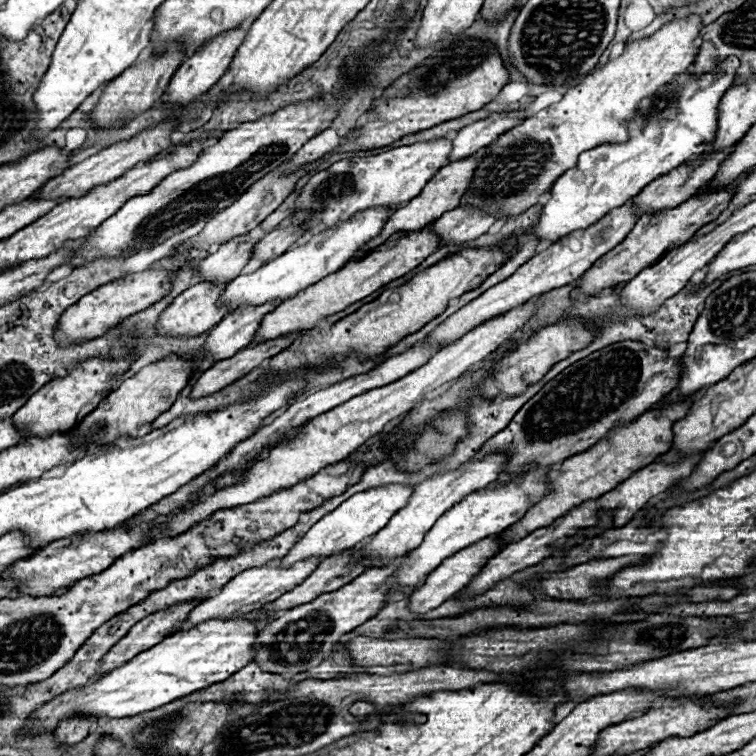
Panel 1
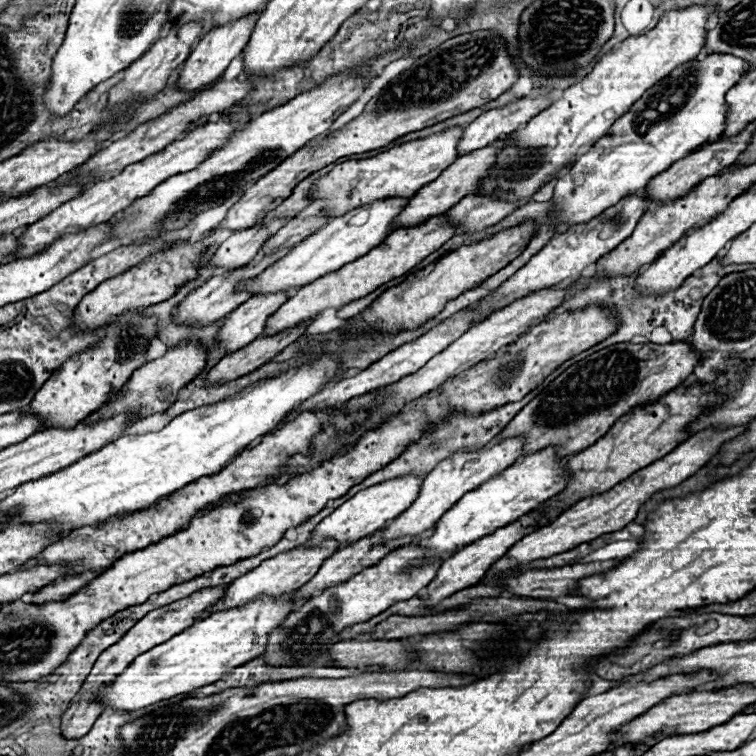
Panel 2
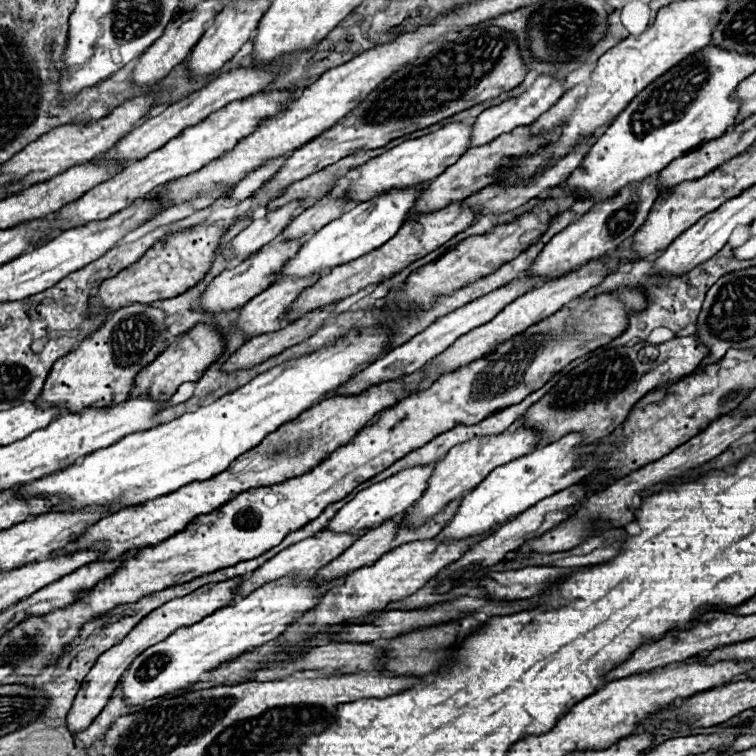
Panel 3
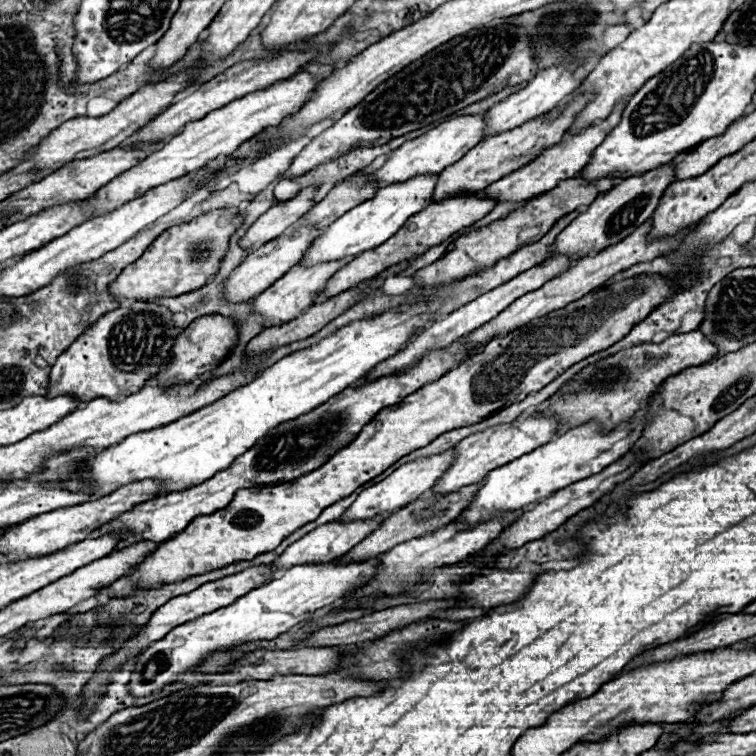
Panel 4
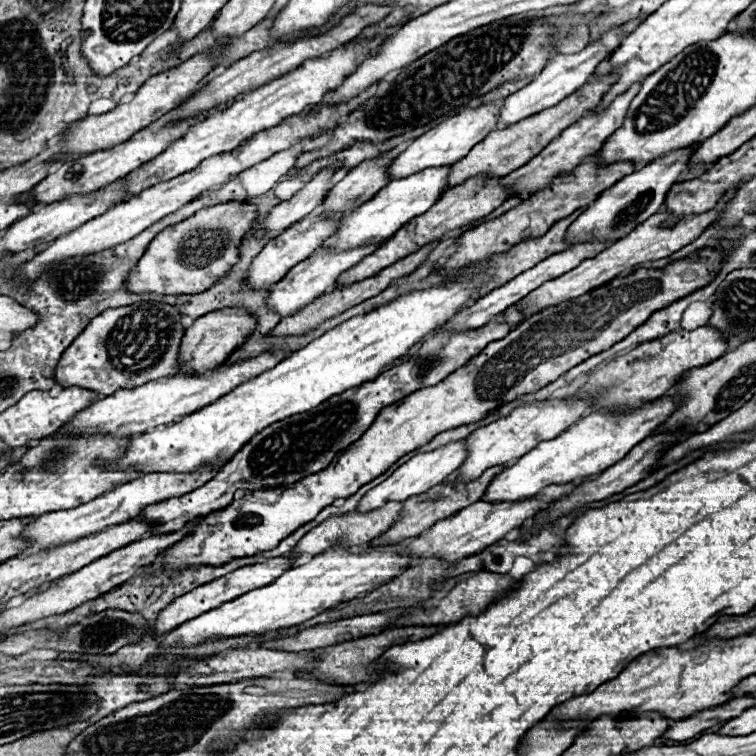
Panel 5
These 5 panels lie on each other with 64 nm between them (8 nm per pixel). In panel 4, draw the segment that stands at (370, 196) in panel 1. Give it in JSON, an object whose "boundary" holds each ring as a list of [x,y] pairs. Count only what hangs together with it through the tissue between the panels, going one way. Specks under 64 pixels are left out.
{"boundary":[[[468,114],[468,116],[452,118],[432,128],[430,132],[410,142],[404,142],[398,150],[394,150],[394,154],[386,160],[386,164],[376,172],[372,172],[370,176],[376,178],[378,184],[390,184],[390,180],[408,180],[410,176],[416,176],[422,172],[442,172],[446,166],[458,162],[470,148],[474,148],[484,138],[486,120],[482,116],[484,114]]]}

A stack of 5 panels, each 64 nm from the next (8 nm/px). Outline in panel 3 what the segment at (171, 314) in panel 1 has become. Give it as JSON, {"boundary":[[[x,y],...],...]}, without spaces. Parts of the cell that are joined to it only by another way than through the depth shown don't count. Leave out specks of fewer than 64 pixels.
{"boundary":[[[282,240],[282,242],[266,244],[256,254],[252,254],[244,262],[240,262],[238,266],[224,270],[218,278],[214,278],[214,284],[210,284],[210,288],[204,292],[204,296],[200,298],[200,304],[212,312],[240,308],[242,304],[246,304],[246,300],[252,300],[254,296],[258,296],[258,292],[262,292],[262,288],[268,288],[272,284],[276,274],[282,272],[284,264],[298,254],[300,246],[302,246],[302,240]]]}

